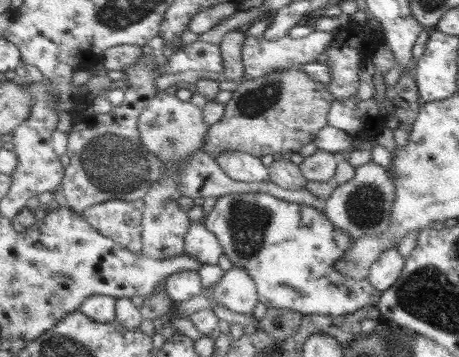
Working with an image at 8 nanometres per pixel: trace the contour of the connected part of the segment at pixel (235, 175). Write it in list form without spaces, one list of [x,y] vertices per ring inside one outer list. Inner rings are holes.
[[[222,152],[215,162],[230,179],[246,183],[268,180],[267,167],[257,157],[244,152]]]

